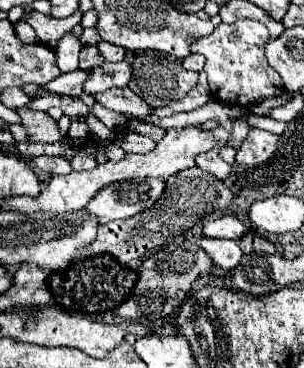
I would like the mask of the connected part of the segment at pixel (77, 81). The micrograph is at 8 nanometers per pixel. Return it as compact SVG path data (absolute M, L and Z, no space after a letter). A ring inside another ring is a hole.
M74 70L68 74L60 74L56 80L52 80L50 84L42 86L40 92L30 94L30 98L40 98L44 94L58 94L58 96L68 96L68 98L80 98L82 94L82 84L88 78L86 70Z

